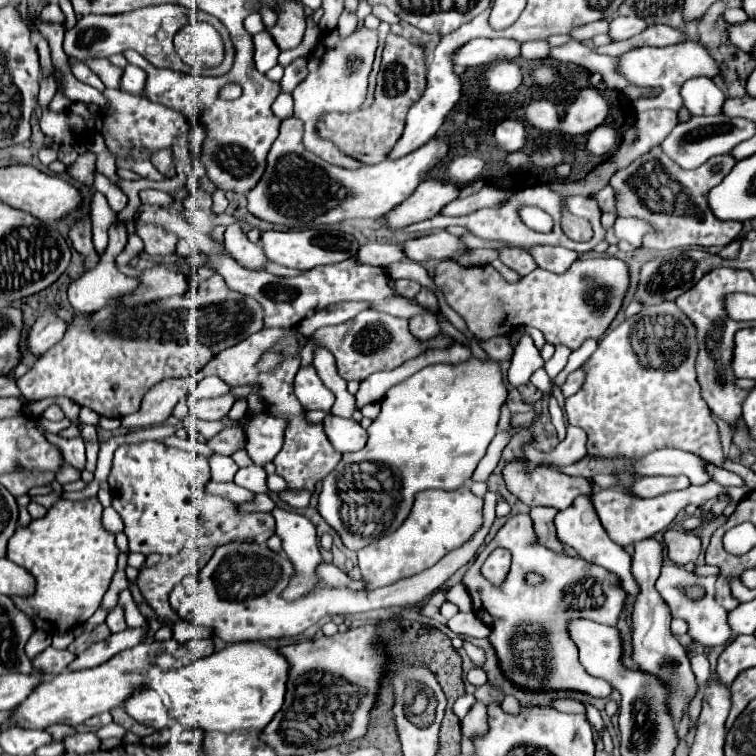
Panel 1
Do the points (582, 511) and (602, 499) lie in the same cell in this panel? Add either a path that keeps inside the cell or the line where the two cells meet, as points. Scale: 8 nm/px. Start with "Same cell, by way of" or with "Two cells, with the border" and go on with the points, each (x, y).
Two cells, with the border (590, 496), (592, 506), (595, 508), (597, 517), (599, 517), (607, 535), (615, 543), (625, 548)

